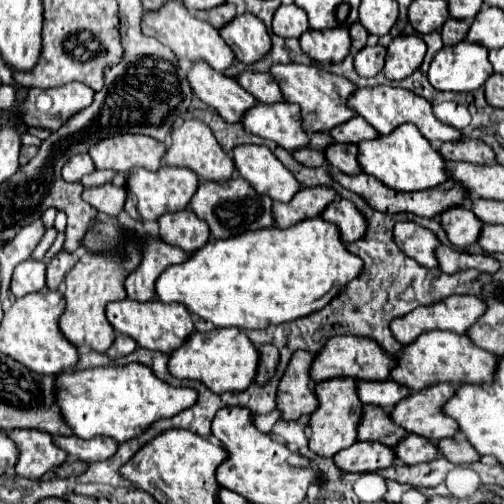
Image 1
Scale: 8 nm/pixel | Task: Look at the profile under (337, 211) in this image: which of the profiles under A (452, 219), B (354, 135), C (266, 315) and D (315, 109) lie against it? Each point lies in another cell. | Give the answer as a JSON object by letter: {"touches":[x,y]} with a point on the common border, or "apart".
{"A":"apart","B":"apart","C":{"touches":[336,226]},"D":"apart"}

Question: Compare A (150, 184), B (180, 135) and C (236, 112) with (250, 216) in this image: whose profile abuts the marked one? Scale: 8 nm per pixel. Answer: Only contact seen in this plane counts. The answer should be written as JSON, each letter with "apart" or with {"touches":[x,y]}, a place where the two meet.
{"A":{"touches":[194,193]},"B":{"touches":[218,181]},"C":"apart"}

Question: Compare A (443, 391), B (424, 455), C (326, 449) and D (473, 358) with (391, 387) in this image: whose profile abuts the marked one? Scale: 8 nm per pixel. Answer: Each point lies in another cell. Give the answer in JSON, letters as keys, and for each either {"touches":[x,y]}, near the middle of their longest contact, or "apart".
{"A":{"touches":[399,400]},"B":"apart","C":{"touches":[357,393]},"D":{"touches":[400,383]}}

